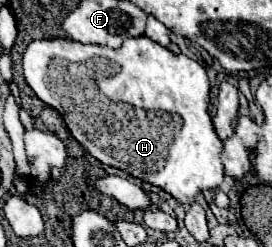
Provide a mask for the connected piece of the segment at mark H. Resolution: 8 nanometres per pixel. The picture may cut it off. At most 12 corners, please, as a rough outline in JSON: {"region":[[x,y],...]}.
{"region":[[147,36],[33,40],[31,90],[181,204],[223,182],[205,68]]}

